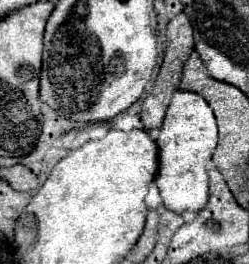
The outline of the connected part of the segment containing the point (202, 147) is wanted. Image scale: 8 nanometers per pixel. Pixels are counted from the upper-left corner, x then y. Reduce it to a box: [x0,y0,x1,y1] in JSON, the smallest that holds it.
[156,91,218,213]

